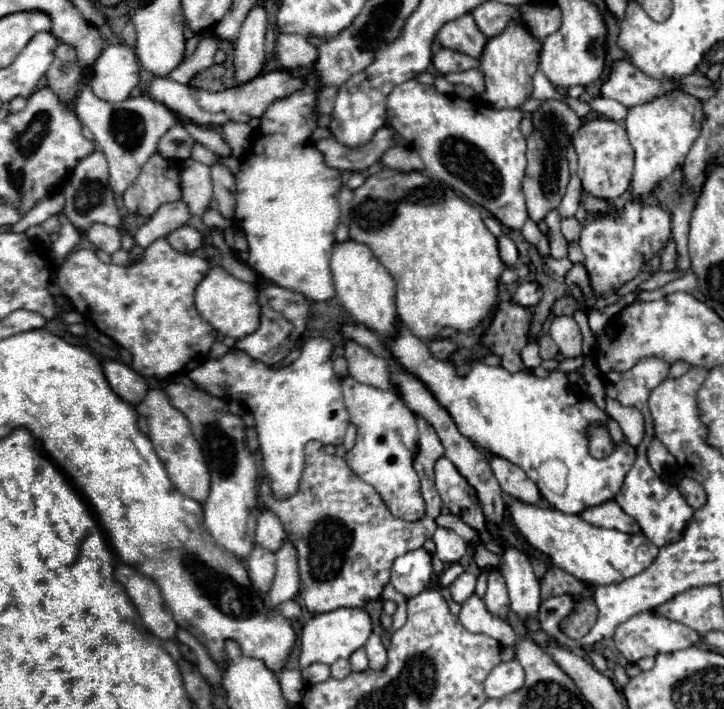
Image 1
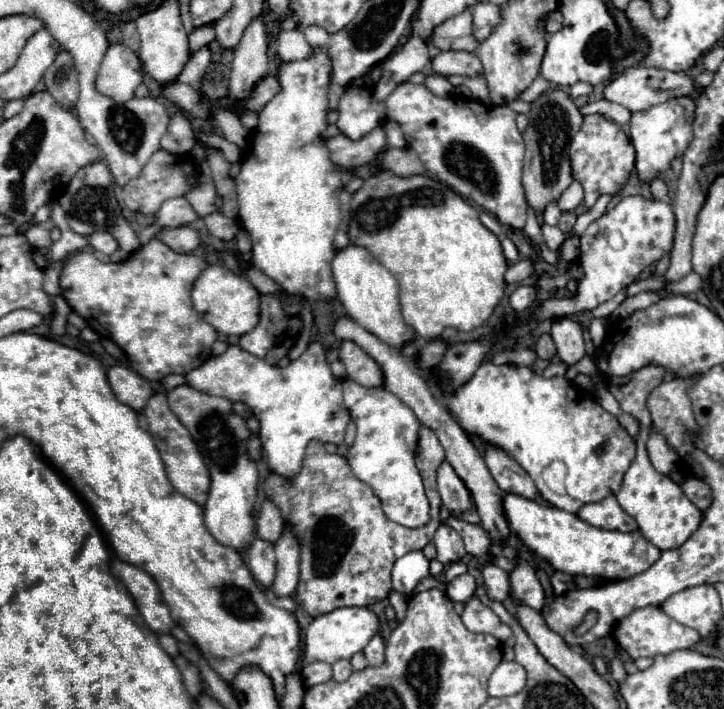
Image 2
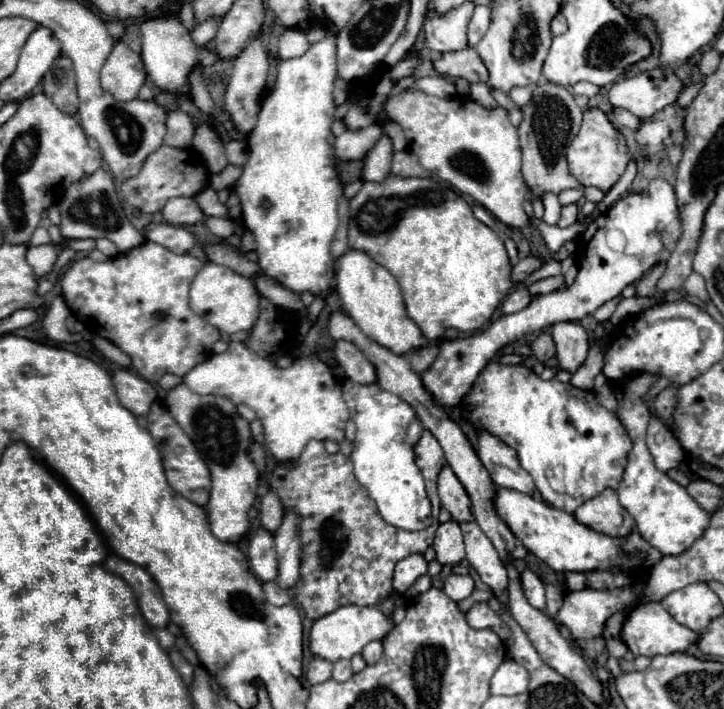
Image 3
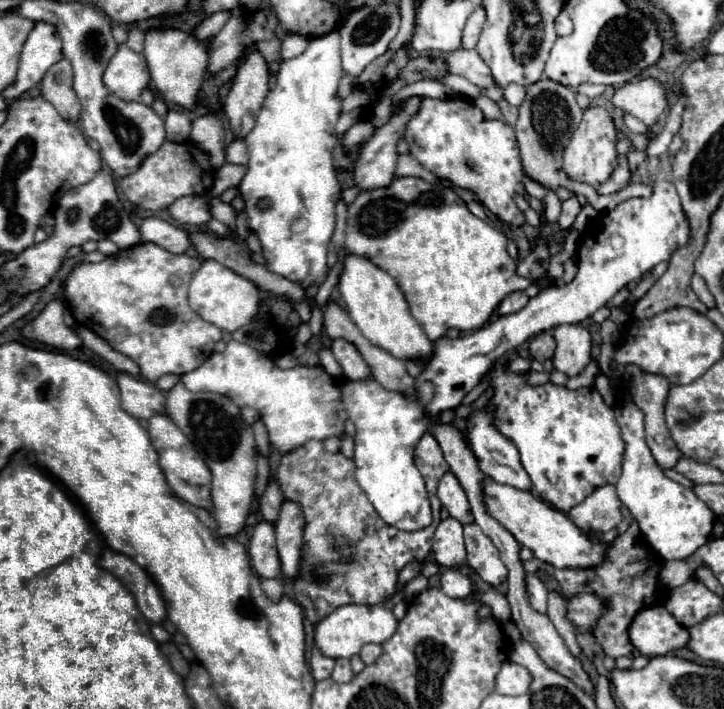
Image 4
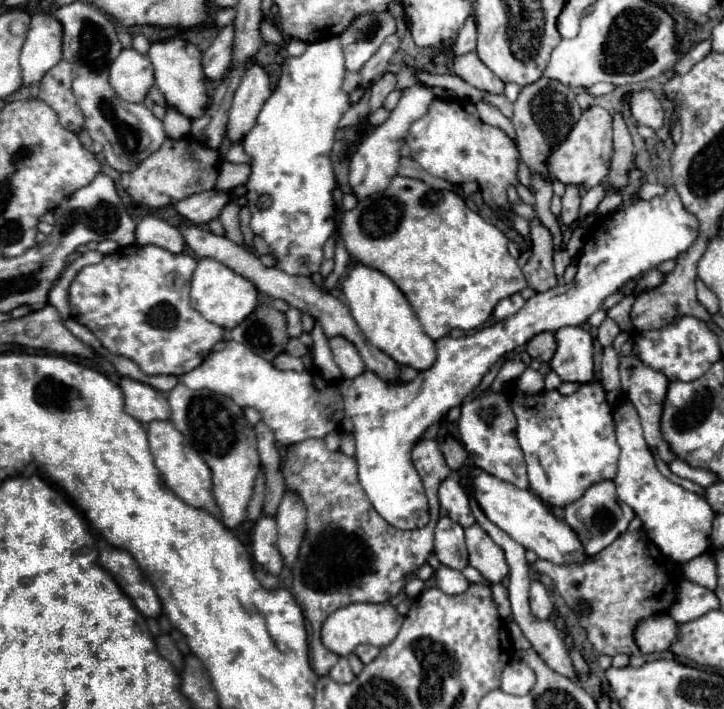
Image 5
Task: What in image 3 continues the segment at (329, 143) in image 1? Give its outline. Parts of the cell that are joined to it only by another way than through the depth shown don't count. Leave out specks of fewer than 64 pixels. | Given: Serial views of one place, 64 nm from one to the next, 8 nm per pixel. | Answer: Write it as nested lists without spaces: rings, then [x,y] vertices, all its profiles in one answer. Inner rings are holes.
[[[370,124],[362,130],[346,130],[334,142],[336,156],[340,160],[362,160],[364,154],[372,148],[372,144],[376,144],[380,136],[382,128],[378,124]]]

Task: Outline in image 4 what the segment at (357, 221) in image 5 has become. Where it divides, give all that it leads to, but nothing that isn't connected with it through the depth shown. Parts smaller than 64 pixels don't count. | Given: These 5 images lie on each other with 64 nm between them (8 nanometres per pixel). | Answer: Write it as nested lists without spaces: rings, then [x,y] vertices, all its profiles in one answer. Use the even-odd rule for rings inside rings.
[[[394,178],[388,188],[360,192],[356,202],[348,206],[348,254],[368,258],[396,280],[410,304],[412,316],[422,322],[420,326],[430,340],[444,336],[450,328],[464,332],[482,328],[502,298],[516,290],[526,290],[532,284],[530,279],[518,276],[516,262],[506,252],[506,242],[508,238],[474,216],[454,190],[432,186],[420,178]]]

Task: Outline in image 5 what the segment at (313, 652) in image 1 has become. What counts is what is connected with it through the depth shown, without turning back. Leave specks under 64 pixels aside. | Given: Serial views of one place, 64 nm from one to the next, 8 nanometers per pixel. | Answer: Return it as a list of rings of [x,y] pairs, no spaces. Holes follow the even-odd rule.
[[[384,602],[384,604],[348,604],[344,608],[338,608],[332,616],[328,616],[328,620],[322,626],[322,642],[328,650],[332,650],[340,656],[352,654],[354,648],[360,644],[372,644],[372,646],[384,648],[396,638],[402,622],[404,622],[404,618],[388,602]]]

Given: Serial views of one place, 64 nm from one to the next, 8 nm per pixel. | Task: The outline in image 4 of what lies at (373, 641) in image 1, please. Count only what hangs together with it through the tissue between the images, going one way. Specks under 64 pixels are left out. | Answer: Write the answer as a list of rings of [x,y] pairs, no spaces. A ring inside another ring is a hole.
[[[364,644],[362,650],[360,650],[360,658],[362,658],[364,664],[374,664],[376,658],[380,656],[380,652],[382,652],[382,646],[378,646],[378,644]]]

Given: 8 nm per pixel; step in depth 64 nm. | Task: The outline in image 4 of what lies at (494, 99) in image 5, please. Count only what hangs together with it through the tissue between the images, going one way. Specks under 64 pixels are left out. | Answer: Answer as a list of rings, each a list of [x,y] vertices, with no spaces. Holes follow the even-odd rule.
[[[502,98],[502,100],[498,100],[496,104],[500,106],[500,110],[502,110],[502,114],[504,114],[506,122],[508,122],[508,124],[514,124],[514,122],[516,122],[516,116],[518,116],[518,108],[516,108],[516,106],[512,106],[512,104],[508,104],[504,98]]]

